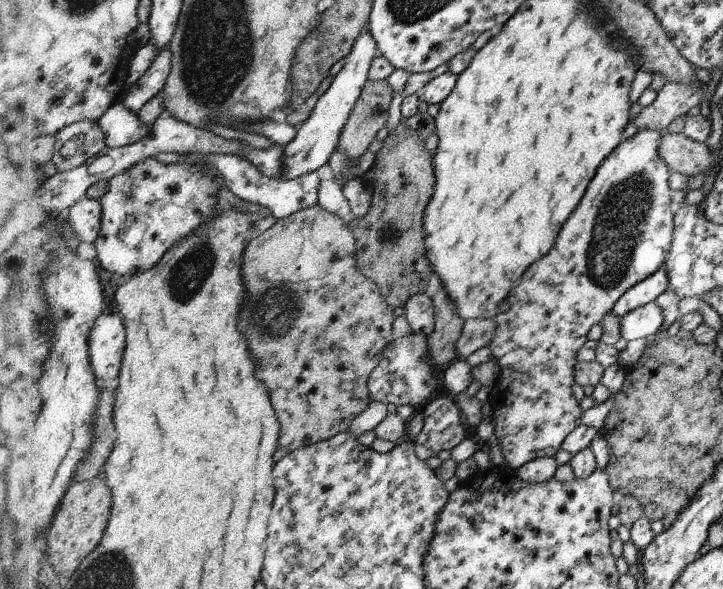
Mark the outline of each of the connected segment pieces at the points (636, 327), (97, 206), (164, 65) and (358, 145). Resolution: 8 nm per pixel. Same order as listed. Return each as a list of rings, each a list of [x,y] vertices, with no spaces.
[[[655,301],[650,302],[632,310],[619,321],[621,337],[628,342],[652,337],[660,331],[664,320],[662,308]]]
[[[85,197],[70,210],[69,220],[78,238],[95,244],[103,232],[104,206],[100,200]]]
[[[171,44],[159,54],[152,69],[134,86],[124,99],[128,109],[139,114],[149,101],[159,96],[167,86],[173,70]]]
[[[386,79],[369,81],[364,87],[338,145],[350,161],[358,161],[375,140],[378,131],[386,125],[393,97],[393,90]]]

